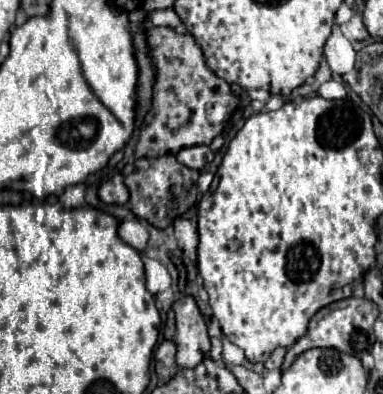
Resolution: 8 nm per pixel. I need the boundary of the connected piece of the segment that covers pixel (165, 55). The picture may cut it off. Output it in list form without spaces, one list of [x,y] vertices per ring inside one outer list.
[[[151,27],[149,29],[149,45],[153,47],[151,55],[157,67],[157,81],[153,85],[153,107],[147,113],[143,127],[141,127],[141,135],[139,135],[139,143],[135,149],[135,157],[159,157],[165,153],[177,153],[183,147],[193,147],[193,145],[211,145],[213,137],[215,137],[215,129],[211,127],[211,123],[207,121],[207,103],[223,103],[223,105],[231,105],[231,109],[237,109],[239,99],[231,95],[229,83],[223,81],[221,77],[217,77],[205,63],[203,51],[197,45],[197,41],[191,35],[181,35],[171,27]]]

